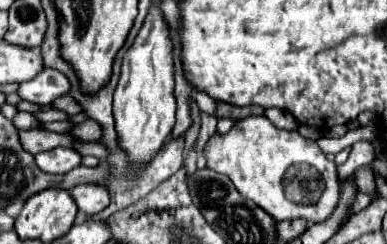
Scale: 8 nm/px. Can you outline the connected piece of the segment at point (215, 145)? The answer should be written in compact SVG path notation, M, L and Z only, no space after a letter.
M249 116L233 124L225 136L213 136L205 146L207 168L219 174L227 174L243 198L253 200L277 222L291 218L305 218L309 222L323 222L337 208L339 180L335 178L335 164L325 158L315 140L303 138L299 132L279 130L265 116Z

